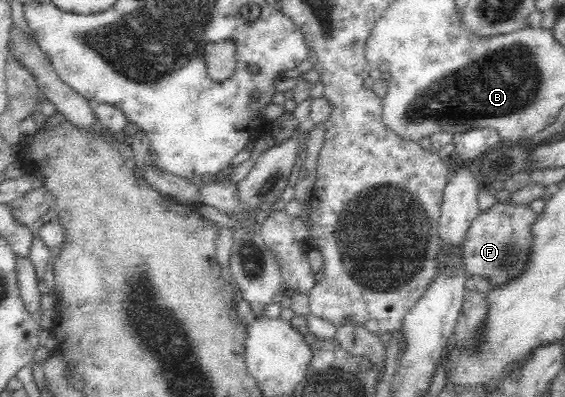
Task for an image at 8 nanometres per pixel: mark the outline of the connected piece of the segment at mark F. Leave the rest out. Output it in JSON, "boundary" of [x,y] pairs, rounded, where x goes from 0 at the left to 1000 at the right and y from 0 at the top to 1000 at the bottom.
{"boundary":[[[880,509],[860,537],[846,542],[821,602],[818,655],[825,670],[825,693],[860,698],[871,723],[913,693],[933,660],[943,605],[940,567],[949,544],[935,514],[910,516],[897,509]]]}

